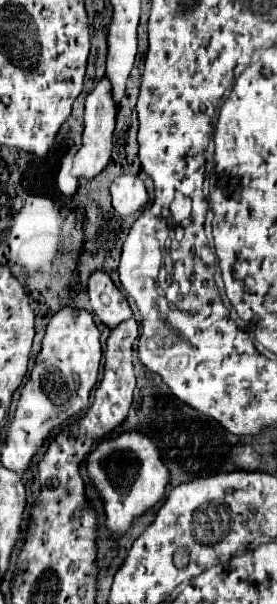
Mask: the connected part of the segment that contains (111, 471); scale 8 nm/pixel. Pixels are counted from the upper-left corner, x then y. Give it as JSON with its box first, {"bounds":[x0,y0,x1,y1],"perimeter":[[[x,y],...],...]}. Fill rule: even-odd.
{"bounds":[88,432,170,534],"perimeter":[[[124,432],[116,440],[102,442],[88,456],[88,474],[106,502],[106,524],[114,534],[126,532],[132,518],[152,508],[164,494],[170,472],[162,464],[154,442],[138,432]]]}

